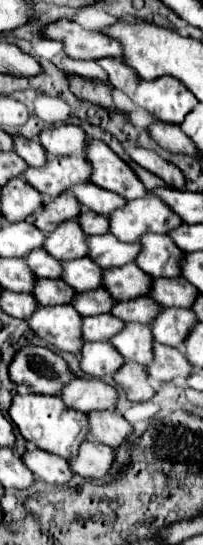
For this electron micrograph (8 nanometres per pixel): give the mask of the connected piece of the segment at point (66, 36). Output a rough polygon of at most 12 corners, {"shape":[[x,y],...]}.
{"shape":[[71,20],[47,24],[47,38],[63,42],[71,58],[123,56],[123,46]]}

